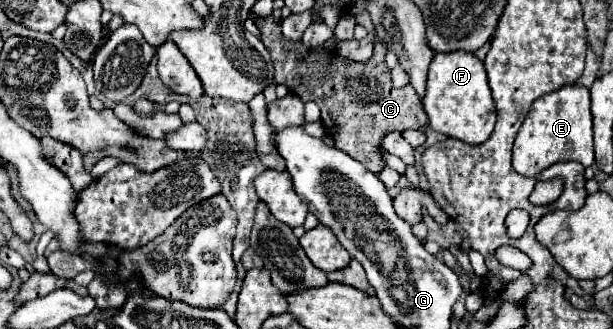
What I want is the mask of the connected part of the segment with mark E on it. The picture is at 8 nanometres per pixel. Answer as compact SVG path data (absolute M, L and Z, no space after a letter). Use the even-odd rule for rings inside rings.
M567 85L539 97L521 125L513 145L513 169L525 177L535 177L559 161L577 161L583 167L593 165L593 127L591 127L589 89Z

